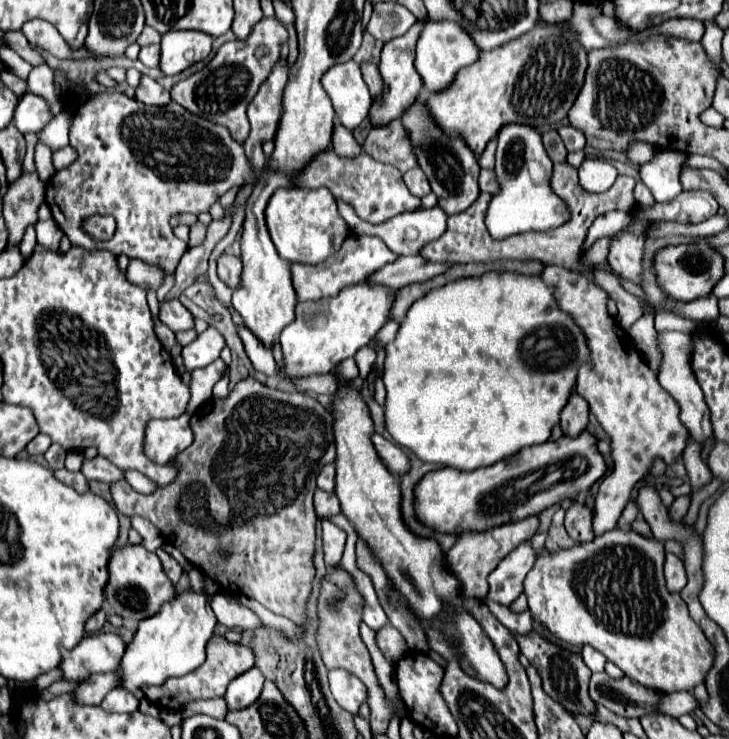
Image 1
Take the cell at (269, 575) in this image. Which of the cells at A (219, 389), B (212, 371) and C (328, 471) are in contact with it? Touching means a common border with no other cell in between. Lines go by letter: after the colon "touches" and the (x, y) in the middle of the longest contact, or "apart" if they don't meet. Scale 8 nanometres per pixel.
A: touches (222, 399)
B: touches (200, 405)
C: touches (319, 471)

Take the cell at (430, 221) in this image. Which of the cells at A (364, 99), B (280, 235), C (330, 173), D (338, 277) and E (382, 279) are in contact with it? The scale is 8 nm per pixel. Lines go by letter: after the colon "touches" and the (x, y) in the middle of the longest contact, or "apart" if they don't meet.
A: apart
B: touches (342, 217)
C: touches (369, 221)
D: touches (377, 237)
E: touches (407, 255)

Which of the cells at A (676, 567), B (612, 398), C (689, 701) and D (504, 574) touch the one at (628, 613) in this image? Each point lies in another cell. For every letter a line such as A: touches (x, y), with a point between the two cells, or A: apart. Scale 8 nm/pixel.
A: touches (666, 585)
B: touches (605, 531)
C: touches (678, 691)
D: touches (528, 571)

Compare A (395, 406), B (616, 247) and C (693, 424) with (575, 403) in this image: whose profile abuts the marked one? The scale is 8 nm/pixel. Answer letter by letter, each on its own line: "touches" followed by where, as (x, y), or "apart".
A: touches (565, 406)
B: apart
C: apart

